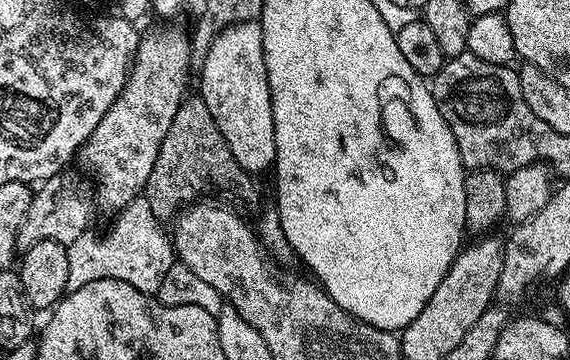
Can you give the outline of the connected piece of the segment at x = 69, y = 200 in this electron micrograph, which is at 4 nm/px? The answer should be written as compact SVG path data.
M73 171L56 173L46 182L43 182L33 192L30 211L26 213L26 219L18 233L16 240L17 250L23 251L34 247L34 243L42 243L49 239L59 245L69 246L79 237L83 237L93 227L92 205L94 209L94 193L91 188L84 186L84 181Z

